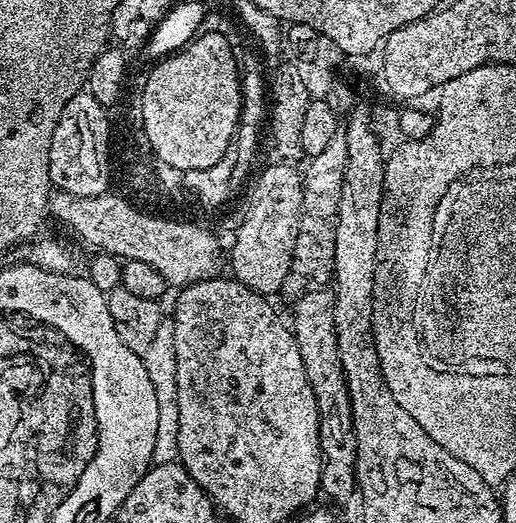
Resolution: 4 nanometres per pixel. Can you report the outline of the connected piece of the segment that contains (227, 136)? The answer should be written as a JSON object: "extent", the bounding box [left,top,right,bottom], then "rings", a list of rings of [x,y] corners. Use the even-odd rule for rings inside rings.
{"extent":[142,33,242,173],"rings":[[[218,33],[196,35],[186,47],[158,60],[148,71],[142,98],[145,143],[155,157],[182,173],[208,170],[208,166],[220,162],[220,158],[231,151],[242,114],[240,60],[234,57],[234,49],[235,45]]]}

